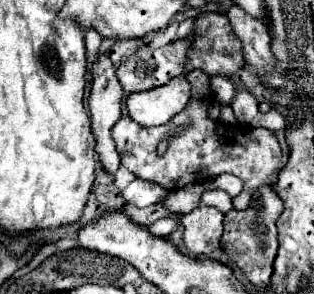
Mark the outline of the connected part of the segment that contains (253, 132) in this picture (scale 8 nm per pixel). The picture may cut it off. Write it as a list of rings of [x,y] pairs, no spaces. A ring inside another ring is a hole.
[[[193,70],[187,74],[187,80],[191,84],[191,98],[187,104],[187,110],[179,114],[179,118],[173,118],[167,124],[155,126],[155,128],[145,128],[137,122],[133,122],[123,110],[119,122],[113,126],[113,140],[117,144],[117,152],[121,156],[121,164],[133,172],[137,178],[151,180],[167,190],[177,190],[181,186],[193,184],[193,182],[203,182],[207,176],[219,176],[219,174],[233,174],[243,180],[243,192],[233,198],[233,208],[235,210],[245,210],[249,206],[251,194],[263,186],[263,184],[277,184],[277,176],[283,168],[283,152],[277,142],[275,132],[267,128],[241,128],[238,126],[228,126],[219,128],[209,118],[209,106],[213,102],[211,88],[209,88],[209,76],[201,70]],[[175,128],[181,128],[175,132]],[[165,134],[173,134],[169,150],[159,156],[157,144]],[[227,137],[231,137],[227,140]]]

